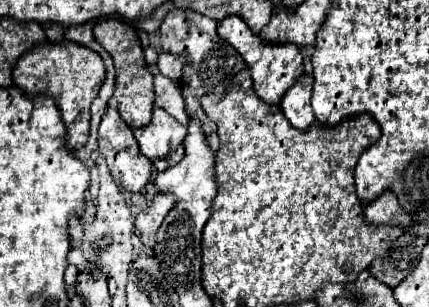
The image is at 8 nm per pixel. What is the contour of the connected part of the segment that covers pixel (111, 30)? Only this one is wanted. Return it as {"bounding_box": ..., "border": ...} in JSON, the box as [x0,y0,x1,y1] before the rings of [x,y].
{"bounding_box":[94,18,154,130],"border":[[[108,18],[108,20],[102,20],[94,26],[94,38],[114,60],[114,66],[116,66],[114,98],[118,102],[118,112],[120,112],[122,120],[132,130],[146,126],[150,122],[150,116],[154,110],[154,90],[152,90],[154,76],[150,74],[150,70],[146,66],[144,52],[142,52],[140,40],[136,36],[136,30],[130,24],[124,24],[116,18]]]}

